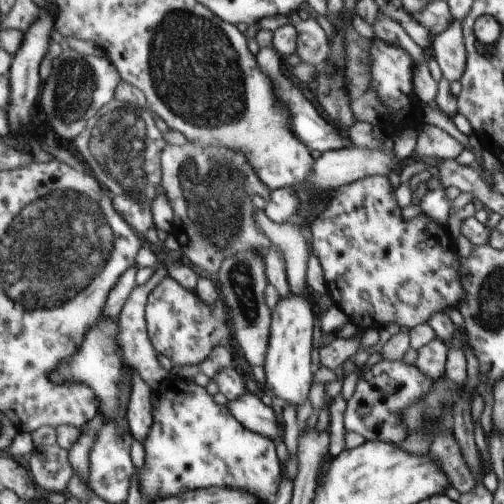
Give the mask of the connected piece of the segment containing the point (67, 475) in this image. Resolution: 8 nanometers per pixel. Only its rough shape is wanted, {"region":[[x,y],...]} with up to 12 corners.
{"region":[[36,447],[28,466],[38,486],[66,492],[73,475],[69,451]]}

